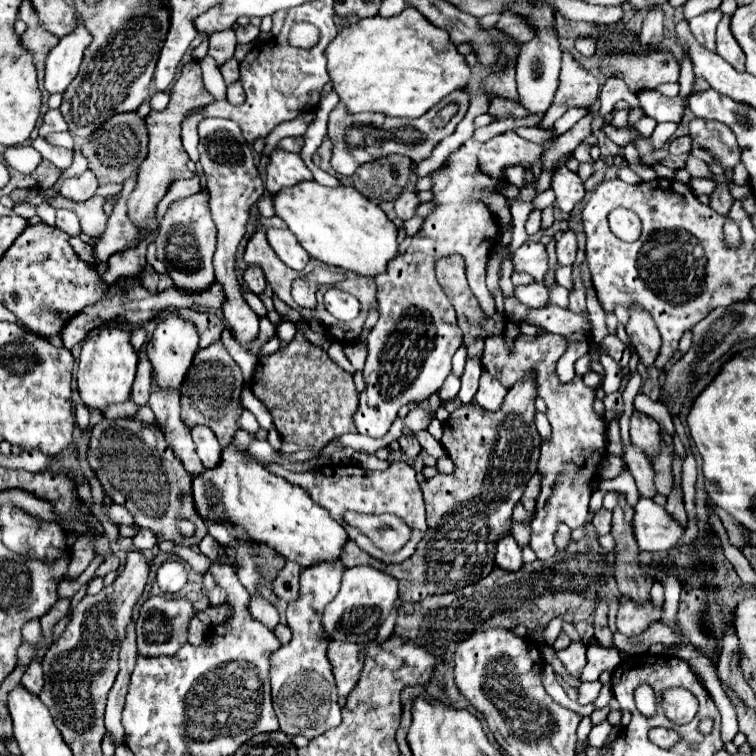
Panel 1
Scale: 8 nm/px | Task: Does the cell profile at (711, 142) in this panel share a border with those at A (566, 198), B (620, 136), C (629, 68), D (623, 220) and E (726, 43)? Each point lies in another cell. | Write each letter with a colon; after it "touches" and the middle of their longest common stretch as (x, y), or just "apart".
A: apart
B: apart
C: apart
D: apart
E: apart

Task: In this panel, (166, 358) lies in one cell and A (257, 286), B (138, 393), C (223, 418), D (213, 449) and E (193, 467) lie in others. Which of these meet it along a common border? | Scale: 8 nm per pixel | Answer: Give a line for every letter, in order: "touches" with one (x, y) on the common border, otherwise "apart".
A: apart
B: touches (150, 369)
C: touches (188, 369)
D: apart
E: touches (164, 389)

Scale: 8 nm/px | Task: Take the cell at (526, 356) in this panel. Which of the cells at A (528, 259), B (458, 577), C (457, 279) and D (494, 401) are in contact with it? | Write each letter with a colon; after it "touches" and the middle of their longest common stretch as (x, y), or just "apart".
A: apart
B: touches (526, 379)
C: touches (484, 340)
D: touches (496, 378)

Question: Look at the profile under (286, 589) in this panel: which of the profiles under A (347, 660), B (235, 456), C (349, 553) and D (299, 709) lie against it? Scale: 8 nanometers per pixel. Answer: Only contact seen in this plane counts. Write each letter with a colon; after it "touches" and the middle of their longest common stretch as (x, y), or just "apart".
A: apart
B: touches (294, 562)
C: apart
D: touches (298, 587)

